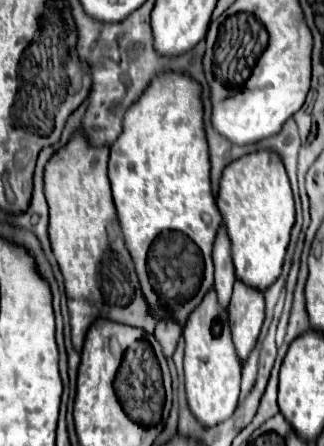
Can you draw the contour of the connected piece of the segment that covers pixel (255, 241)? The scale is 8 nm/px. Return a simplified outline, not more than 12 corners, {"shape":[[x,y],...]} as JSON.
{"shape":[[259,150],[223,170],[217,206],[237,278],[281,274],[295,224],[281,156]]}

